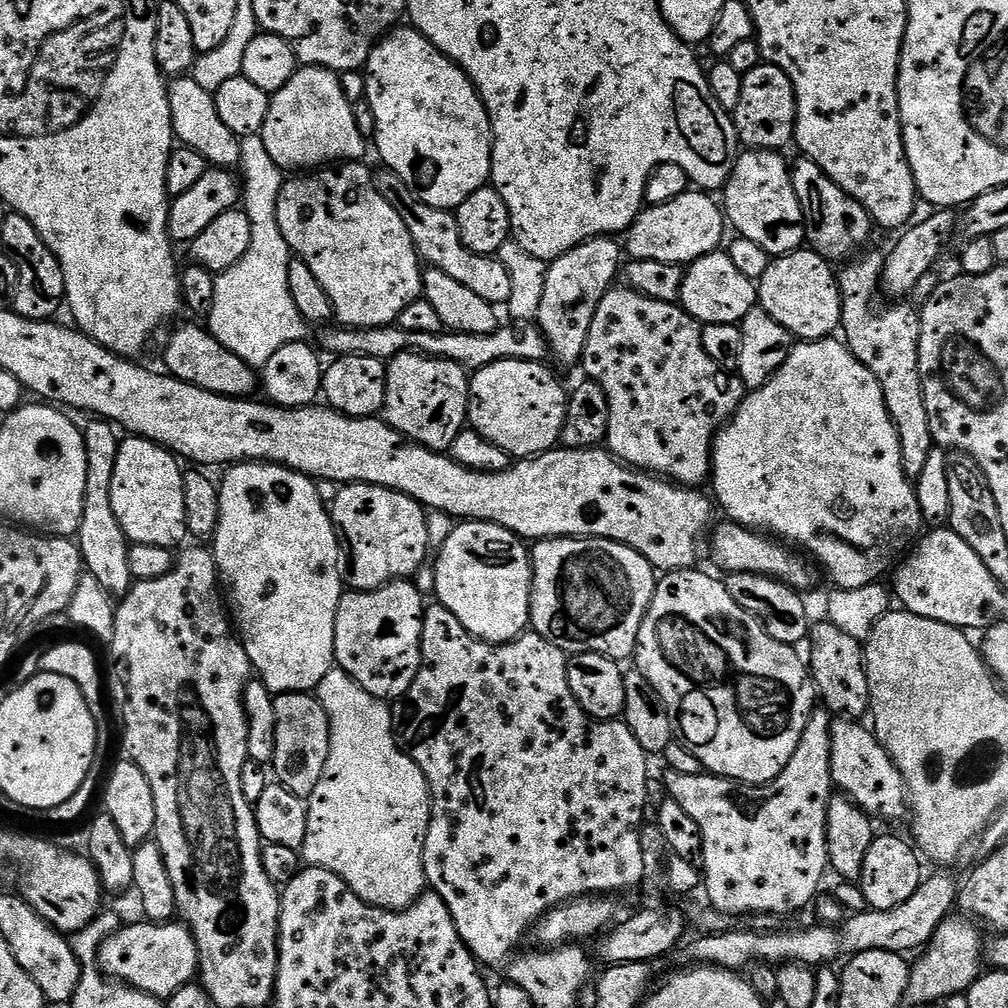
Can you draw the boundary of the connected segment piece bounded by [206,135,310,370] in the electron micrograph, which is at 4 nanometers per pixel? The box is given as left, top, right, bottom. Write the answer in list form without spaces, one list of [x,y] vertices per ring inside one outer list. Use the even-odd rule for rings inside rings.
[[[259,135],[240,137],[238,168],[244,171],[242,210],[250,218],[250,246],[234,266],[216,276],[214,306],[206,318],[206,327],[230,354],[238,354],[242,362],[262,370],[282,346],[307,341],[310,325],[298,314],[294,298],[290,298],[288,267],[294,253],[282,234],[282,226],[278,226],[278,194],[286,179],[285,169],[270,158],[266,142]]]

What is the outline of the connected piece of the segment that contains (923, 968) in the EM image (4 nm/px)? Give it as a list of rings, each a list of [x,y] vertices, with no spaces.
[[[960,914],[949,915],[941,922],[932,940],[919,953],[920,961],[911,965],[906,997],[909,1005],[936,1004],[939,1000],[940,1003],[946,1002],[952,996],[967,993],[970,985],[981,976],[986,964],[986,940],[980,937],[975,926],[971,919]]]

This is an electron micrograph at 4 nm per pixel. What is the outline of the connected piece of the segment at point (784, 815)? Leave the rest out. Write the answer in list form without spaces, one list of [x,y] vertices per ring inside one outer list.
[[[813,711],[794,758],[769,784],[749,786],[711,774],[665,771],[667,795],[702,830],[702,888],[708,891],[707,903],[716,911],[733,918],[749,914],[784,918],[787,912],[800,912],[815,901],[824,871],[830,868],[827,810],[834,797],[833,723],[827,711]]]

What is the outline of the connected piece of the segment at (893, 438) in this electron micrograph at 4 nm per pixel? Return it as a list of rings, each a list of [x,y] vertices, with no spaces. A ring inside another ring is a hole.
[[[840,338],[793,343],[792,352],[782,367],[761,388],[745,395],[732,419],[716,434],[712,446],[711,484],[716,491],[714,500],[719,511],[721,508],[731,523],[771,534],[803,550],[823,571],[824,568],[828,571],[828,576],[836,588],[846,590],[858,590],[858,586],[877,583],[881,579],[880,575],[893,563],[892,568],[909,551],[910,545],[921,535],[920,527],[925,527],[926,524],[918,506],[913,481],[909,480],[906,470],[902,470],[902,450],[896,427],[886,410],[886,398],[882,398],[882,386],[878,386],[878,378],[874,378],[874,374],[870,374],[870,370],[866,370],[866,366],[862,366],[858,358],[854,358],[854,354]]]

